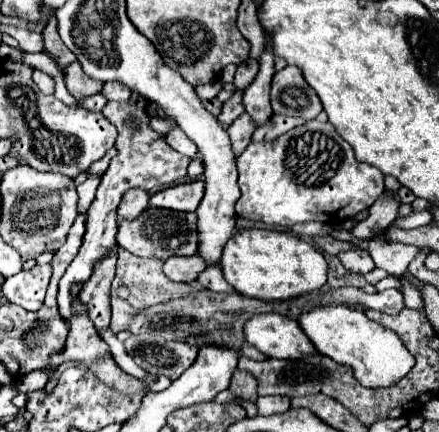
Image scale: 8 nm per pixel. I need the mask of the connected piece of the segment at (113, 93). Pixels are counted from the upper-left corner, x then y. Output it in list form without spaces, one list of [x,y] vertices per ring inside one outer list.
[[[106,81],[102,87],[102,95],[106,99],[114,99],[114,101],[126,101],[130,97],[130,89],[126,89],[126,85],[118,83],[118,81]]]

